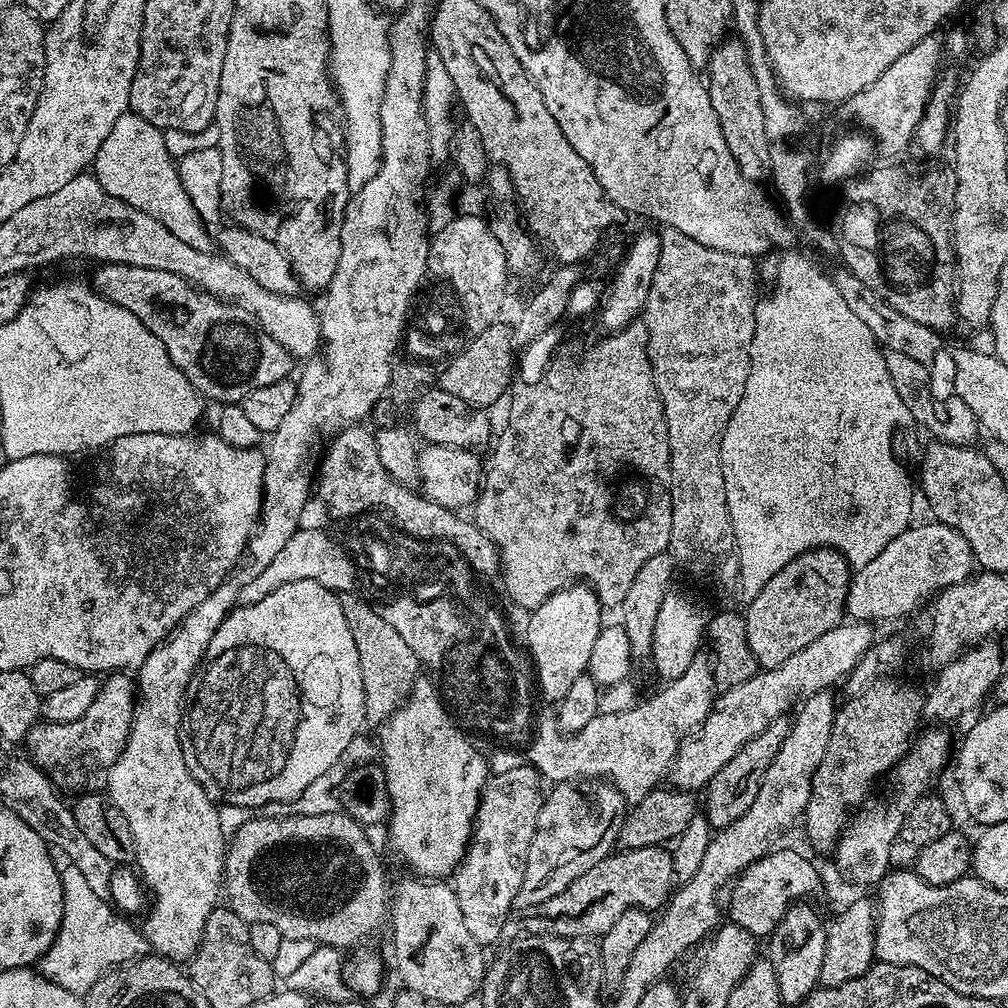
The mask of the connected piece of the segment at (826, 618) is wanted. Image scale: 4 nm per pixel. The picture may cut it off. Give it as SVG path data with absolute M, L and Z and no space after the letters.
M811 548L782 566L760 593L747 601L748 612L743 613L746 642L750 642L757 665L764 670L782 666L786 658L822 638L826 630L838 627L846 616L849 579L847 560L833 548Z

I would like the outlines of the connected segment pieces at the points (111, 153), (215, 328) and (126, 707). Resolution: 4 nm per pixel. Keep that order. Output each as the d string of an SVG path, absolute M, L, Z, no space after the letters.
M129 110L118 118L118 122L114 122L114 130L106 134L96 155L94 175L106 194L114 194L114 198L134 206L134 210L150 214L150 218L162 222L162 226L166 226L174 238L186 242L186 246L192 246L199 252L209 251L213 247L213 237L212 240L208 237L209 229L183 189L177 161L166 150L163 131L146 122L146 118Z
M100 264L97 272L90 279L91 287L100 296L110 302L122 306L122 310L130 310L162 346L166 346L166 354L182 370L182 374L192 387L200 393L205 401L217 400L217 405L240 404L258 386L270 386L270 382L278 382L289 375L294 364L293 357L279 344L270 338L256 323L256 320L236 304L230 304L201 292L199 288L183 280L178 274L170 274L170 270L150 270L146 266L126 266L125 264Z
M112 674L101 683L90 710L69 724L38 722L26 737L27 755L51 778L61 793L87 794L105 787L108 772L122 754L132 729L132 715L138 699L134 680L128 674Z

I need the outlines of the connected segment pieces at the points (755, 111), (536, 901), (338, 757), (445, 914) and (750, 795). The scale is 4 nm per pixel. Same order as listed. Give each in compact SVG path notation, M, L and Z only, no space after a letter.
M739 38L725 39L712 51L706 69L706 87L714 114L718 114L718 126L722 126L722 138L726 138L726 147L734 157L734 162L738 162L738 170L742 170L747 180L767 181L772 174L770 146L773 141L768 139L758 84L754 82L744 43Z
M560 782L547 789L544 804L538 810L538 822L534 838L530 838L530 854L526 854L526 874L522 886L516 895L516 908L539 909L550 898L562 894L570 882L582 878L590 866L602 862L610 855L610 848L600 844L608 827L612 824L612 815L616 808L612 803L618 800L617 793L607 790L600 796L600 812L592 809L592 804L579 792L572 782Z
M303 580L278 586L278 590L274 590L274 594L266 594L262 602L234 607L222 626L218 626L208 647L206 663L197 672L194 687L184 695L184 707L184 719L180 725L180 749L184 751L184 761L190 774L206 789L213 801L255 810L263 804L279 806L298 798L298 794L302 794L302 790L306 790L306 786L310 786L314 778L322 778L322 774L326 774L330 766L341 763L344 751L353 743L356 731L366 724L358 650L354 647L350 626L346 626L346 614L342 614L340 596L318 582Z
M408 874L405 880L394 884L394 895L390 900L390 924L392 920L392 956L396 959L396 972L403 987L427 1000L442 1006L459 1006L473 999L484 982L486 959L485 945L474 942L466 922L462 919L462 906L458 906L455 887L440 878L425 878Z
M784 718L770 722L770 726L762 730L762 734L750 738L750 742L746 742L746 746L742 746L742 750L738 750L738 754L734 754L734 758L730 758L730 762L726 762L726 766L722 766L722 770L718 770L714 778L710 778L703 793L704 800L702 796L702 815L712 829L719 830L730 826L738 822L738 818L742 818L746 810L750 810L750 805L758 795L758 786L762 786L766 770L770 770L770 762L774 762L774 754L778 754L782 742L786 742L789 727L789 721Z

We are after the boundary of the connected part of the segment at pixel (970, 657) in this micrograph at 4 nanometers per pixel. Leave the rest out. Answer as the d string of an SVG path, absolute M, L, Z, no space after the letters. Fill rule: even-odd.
M981 642L965 648L955 660L935 673L936 681L933 682L932 689L927 689L924 697L924 716L927 719L932 719L932 722L954 722L966 710L981 707L980 699L995 689L1000 675L1006 670L999 646L992 643L996 642Z

